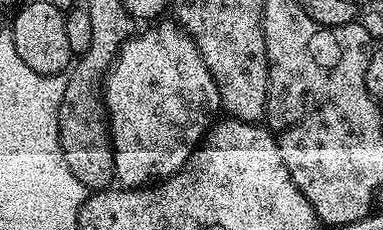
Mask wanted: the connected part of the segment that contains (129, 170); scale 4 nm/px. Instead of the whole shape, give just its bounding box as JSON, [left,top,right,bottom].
[103,21,222,188]

